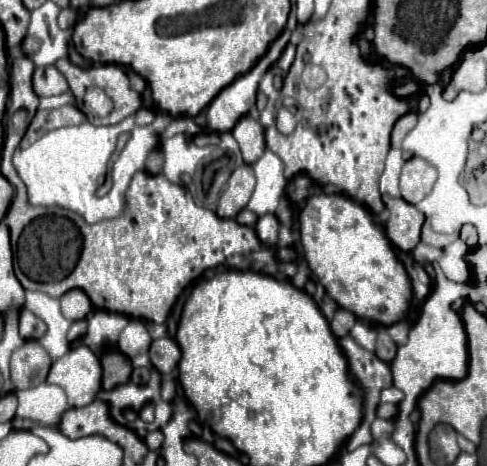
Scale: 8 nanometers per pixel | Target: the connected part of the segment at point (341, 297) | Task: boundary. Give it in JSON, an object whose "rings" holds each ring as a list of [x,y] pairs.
{"rings":[[[322,193],[306,201],[298,221],[308,267],[338,307],[354,313],[358,319],[386,327],[406,317],[412,301],[410,277],[384,229],[364,205],[346,195]]]}

